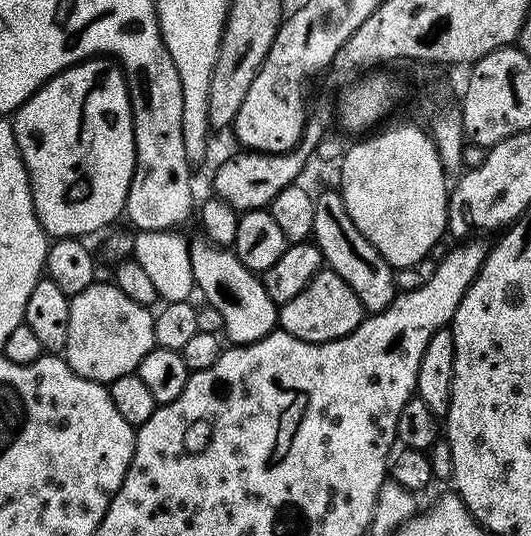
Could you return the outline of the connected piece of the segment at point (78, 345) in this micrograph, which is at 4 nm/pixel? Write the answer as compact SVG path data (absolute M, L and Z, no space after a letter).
M93 282L89 288L71 297L70 334L66 334L66 346L62 356L79 376L107 386L113 380L133 375L139 369L142 358L146 358L148 351L157 347L157 343L154 338L153 313L134 302L134 298L126 298L126 294L122 294L122 290L118 290L115 283L100 283Z

